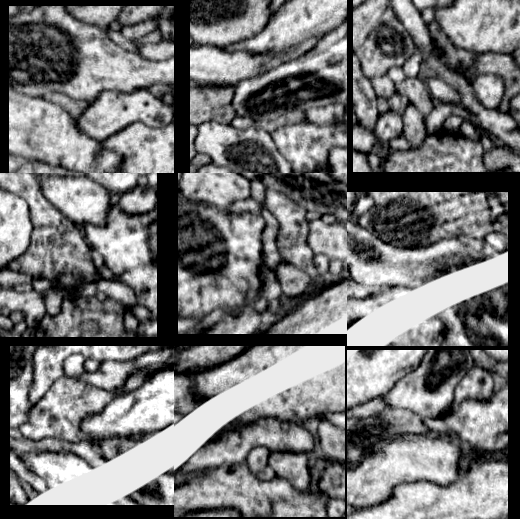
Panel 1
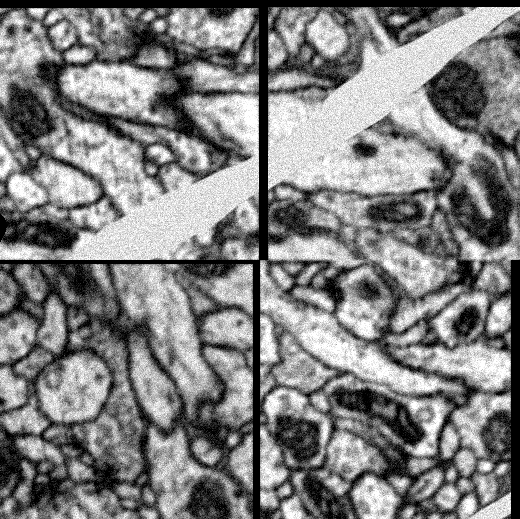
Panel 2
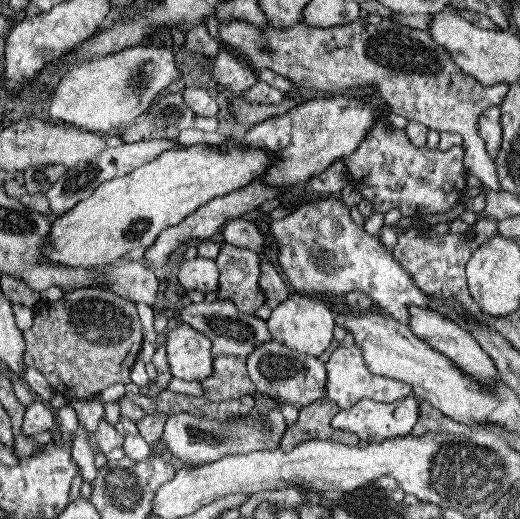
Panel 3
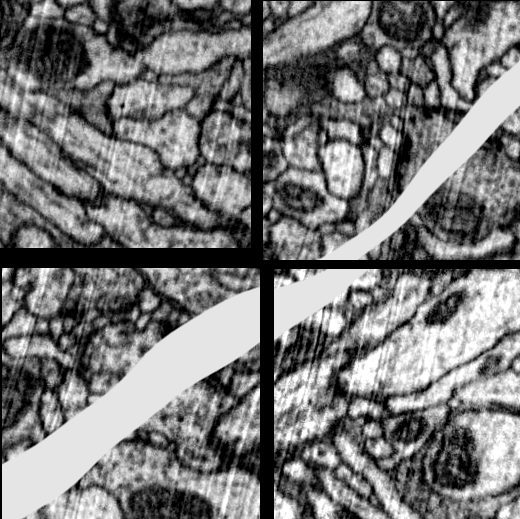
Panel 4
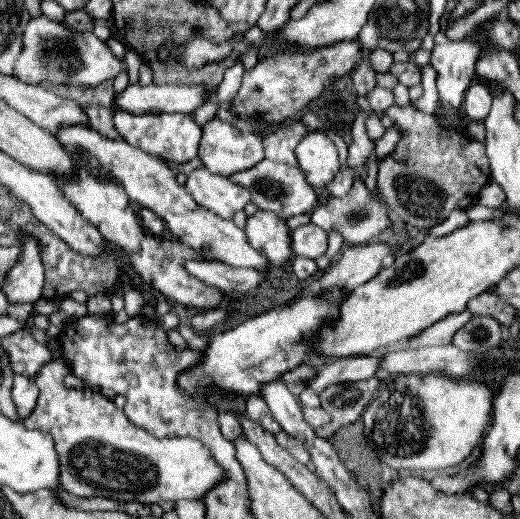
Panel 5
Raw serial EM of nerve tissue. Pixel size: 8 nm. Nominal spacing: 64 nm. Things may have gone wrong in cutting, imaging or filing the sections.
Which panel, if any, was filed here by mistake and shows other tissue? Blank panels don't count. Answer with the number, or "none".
none

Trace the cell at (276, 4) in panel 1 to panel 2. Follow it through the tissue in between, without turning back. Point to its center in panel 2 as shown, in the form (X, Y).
(414, 336)

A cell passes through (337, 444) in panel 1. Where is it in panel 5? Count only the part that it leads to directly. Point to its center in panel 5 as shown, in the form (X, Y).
(314, 418)

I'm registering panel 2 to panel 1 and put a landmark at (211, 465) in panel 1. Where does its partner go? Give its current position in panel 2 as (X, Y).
(114, 132)

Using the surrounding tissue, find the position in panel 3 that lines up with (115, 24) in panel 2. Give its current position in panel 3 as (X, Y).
(385, 176)

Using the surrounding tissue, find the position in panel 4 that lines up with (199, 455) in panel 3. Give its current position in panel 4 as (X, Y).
(323, 59)

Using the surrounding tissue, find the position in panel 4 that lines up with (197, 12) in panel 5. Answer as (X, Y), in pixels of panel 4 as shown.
(195, 8)

